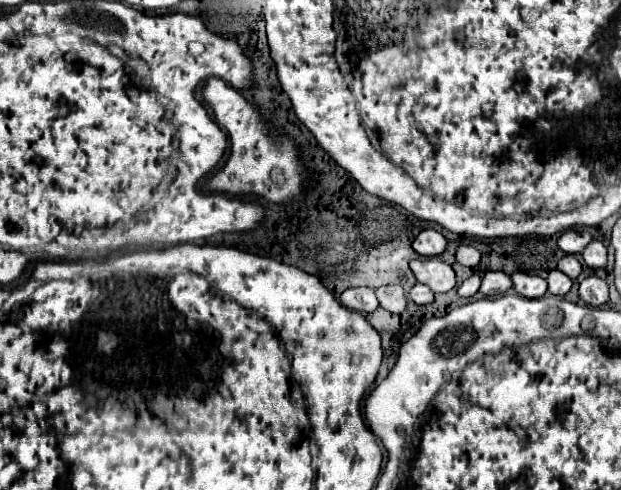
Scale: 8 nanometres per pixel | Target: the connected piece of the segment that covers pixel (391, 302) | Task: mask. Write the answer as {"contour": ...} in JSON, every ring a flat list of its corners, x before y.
{"contour":[[402,285,378,287,376,297,380,301,380,307,384,307,390,313,404,313,406,311,406,297,402,291]]}

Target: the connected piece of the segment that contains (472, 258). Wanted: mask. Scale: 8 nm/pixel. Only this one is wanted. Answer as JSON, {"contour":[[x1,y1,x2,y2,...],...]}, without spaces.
{"contour":[[460,245,456,251,456,261,466,267,476,267,480,263,480,251,470,245]]}

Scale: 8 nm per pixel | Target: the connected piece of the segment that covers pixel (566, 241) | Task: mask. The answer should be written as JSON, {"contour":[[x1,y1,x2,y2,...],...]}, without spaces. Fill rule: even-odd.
{"contour":[[568,229,558,239,558,245,562,251,566,251,570,255,578,255,588,247,590,241,592,241,592,235,586,229]]}

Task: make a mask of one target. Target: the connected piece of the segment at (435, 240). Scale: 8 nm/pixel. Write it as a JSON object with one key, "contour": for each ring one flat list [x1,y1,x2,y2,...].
{"contour":[[434,229,422,231,412,243,414,251,418,255,422,255,422,257,438,257,438,255,442,255,446,245,448,245,446,237,442,233,438,233,438,231,434,231]]}

